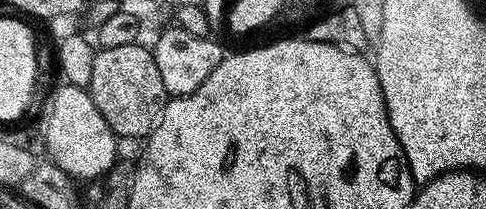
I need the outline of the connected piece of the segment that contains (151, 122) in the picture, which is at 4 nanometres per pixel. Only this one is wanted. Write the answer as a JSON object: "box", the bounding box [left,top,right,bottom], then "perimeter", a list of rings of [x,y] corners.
{"box":[87,41,167,140],"perimeter":[[[140,41],[132,42],[131,44],[123,44],[120,48],[107,48],[106,50],[98,49],[94,56],[94,63],[91,69],[91,80],[87,87],[91,100],[95,100],[95,108],[99,108],[99,112],[103,112],[103,120],[107,120],[107,124],[113,129],[114,134],[118,139],[129,140],[125,138],[138,138],[138,140],[144,139],[148,134],[157,127],[157,122],[161,119],[161,113],[165,107],[167,101],[167,95],[163,88],[163,76],[159,76],[159,64],[155,64],[155,56],[152,49],[148,45],[141,46]]]}

